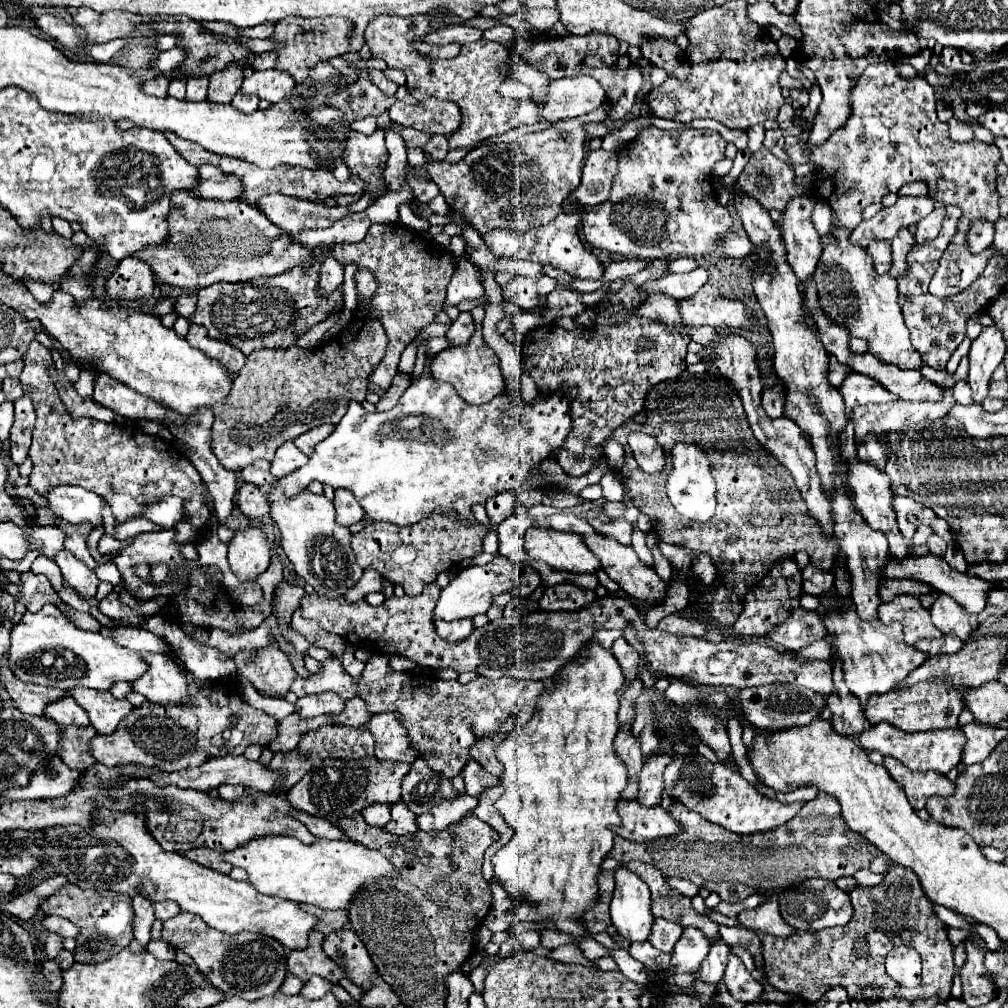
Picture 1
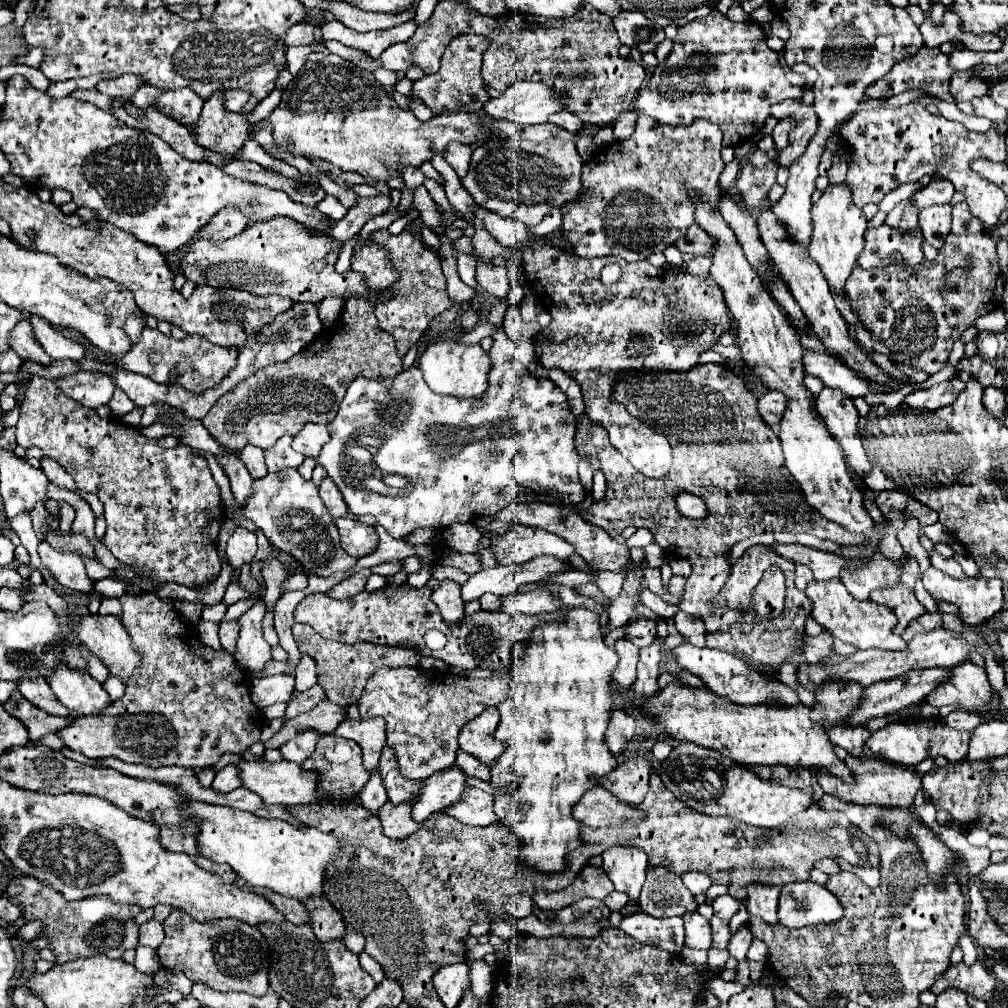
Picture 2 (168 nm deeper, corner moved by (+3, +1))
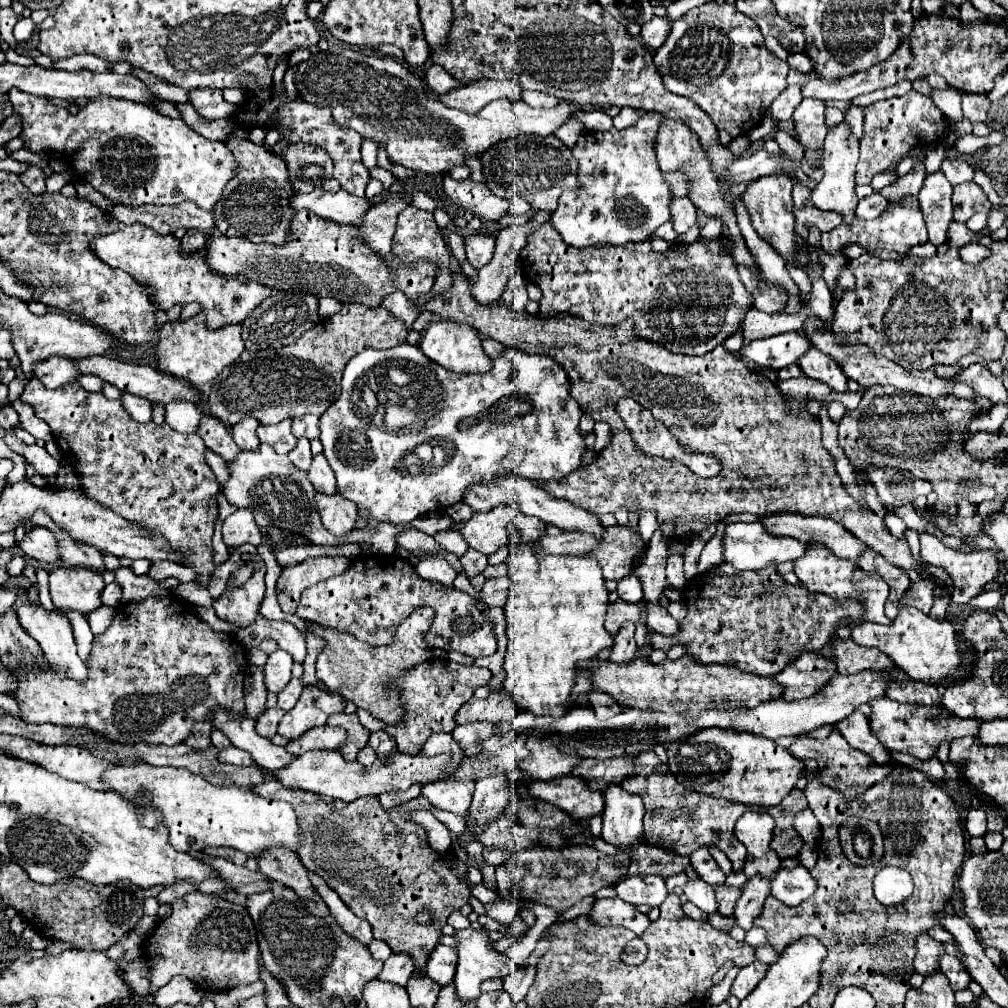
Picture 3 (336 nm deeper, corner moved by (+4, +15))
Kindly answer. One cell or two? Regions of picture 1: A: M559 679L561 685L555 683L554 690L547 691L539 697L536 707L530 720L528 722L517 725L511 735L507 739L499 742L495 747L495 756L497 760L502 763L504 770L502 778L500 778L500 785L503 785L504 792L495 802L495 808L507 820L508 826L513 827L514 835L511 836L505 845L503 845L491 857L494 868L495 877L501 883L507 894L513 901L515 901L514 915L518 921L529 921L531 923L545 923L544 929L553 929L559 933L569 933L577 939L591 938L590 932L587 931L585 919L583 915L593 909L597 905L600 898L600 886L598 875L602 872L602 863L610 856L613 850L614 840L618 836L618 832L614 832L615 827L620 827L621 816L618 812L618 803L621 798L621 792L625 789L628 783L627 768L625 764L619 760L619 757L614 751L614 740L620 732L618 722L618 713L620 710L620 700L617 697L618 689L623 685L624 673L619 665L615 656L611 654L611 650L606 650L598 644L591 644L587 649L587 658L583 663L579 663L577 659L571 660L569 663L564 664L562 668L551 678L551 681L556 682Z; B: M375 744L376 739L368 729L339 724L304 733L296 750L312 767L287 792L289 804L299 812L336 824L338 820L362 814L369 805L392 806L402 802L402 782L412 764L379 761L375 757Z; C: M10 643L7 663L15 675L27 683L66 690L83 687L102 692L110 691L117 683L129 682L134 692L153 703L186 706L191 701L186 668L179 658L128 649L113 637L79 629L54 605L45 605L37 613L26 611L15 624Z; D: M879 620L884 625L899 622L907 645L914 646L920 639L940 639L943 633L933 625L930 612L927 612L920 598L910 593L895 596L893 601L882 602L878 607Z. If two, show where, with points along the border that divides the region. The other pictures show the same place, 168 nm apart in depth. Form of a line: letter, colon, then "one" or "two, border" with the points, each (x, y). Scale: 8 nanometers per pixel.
A: one
B: one
C: two, border (142, 652), (141, 654), (149, 664), (149, 668), (131, 683)
D: one

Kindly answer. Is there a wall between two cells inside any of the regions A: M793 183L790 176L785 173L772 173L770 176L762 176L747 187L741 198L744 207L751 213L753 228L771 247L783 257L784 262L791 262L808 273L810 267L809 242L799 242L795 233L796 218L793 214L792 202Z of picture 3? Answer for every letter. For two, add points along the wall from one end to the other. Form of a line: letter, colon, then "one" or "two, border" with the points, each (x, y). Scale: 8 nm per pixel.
A: one

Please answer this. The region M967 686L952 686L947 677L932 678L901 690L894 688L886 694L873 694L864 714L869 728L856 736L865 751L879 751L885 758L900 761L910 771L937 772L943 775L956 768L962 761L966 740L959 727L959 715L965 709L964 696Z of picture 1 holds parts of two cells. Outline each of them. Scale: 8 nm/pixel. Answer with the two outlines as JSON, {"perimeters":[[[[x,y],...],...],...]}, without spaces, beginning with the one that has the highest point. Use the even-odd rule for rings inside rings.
{"perimeters":[[[[947,677],[932,678],[901,690],[894,688],[886,694],[873,694],[869,698],[864,714],[869,724],[887,721],[900,730],[907,732],[931,731],[959,727],[959,715],[965,709],[964,696],[967,686],[952,686]]],[[[882,721],[870,724],[868,729],[856,736],[857,742],[865,751],[879,751],[885,758],[900,761],[910,771],[937,772],[943,775],[956,768],[962,761],[962,750],[966,740],[962,729],[943,728],[931,731],[907,732],[895,725]]]]}

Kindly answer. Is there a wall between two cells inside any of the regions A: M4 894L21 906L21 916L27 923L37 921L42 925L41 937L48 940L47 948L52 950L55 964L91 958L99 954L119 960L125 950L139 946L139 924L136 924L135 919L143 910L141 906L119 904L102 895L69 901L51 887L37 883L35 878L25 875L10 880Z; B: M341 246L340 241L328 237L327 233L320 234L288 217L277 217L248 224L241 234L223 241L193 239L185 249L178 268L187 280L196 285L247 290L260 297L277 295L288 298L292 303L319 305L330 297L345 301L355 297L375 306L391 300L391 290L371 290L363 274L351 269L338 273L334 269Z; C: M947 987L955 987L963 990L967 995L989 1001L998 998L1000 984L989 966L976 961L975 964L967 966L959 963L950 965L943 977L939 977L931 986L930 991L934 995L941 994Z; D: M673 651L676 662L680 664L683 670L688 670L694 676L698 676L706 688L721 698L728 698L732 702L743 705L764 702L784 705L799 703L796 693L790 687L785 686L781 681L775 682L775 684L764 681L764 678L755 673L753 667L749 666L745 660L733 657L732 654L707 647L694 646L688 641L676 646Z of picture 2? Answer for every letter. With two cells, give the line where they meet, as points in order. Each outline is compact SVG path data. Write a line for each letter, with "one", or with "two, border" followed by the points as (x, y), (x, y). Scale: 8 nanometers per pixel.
A: one
B: one
C: one
D: one

